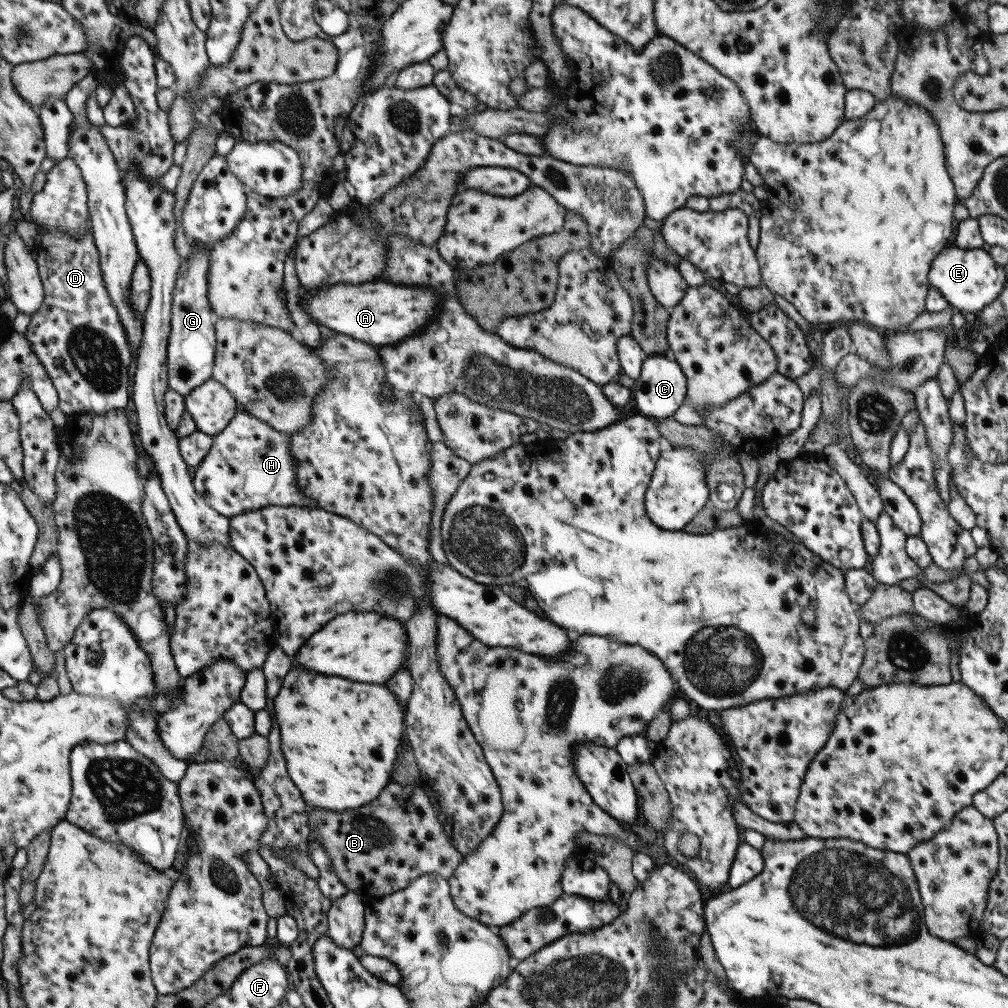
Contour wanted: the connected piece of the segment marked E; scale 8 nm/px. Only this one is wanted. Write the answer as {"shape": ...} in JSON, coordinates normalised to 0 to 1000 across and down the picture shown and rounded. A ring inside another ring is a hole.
{"shape":[[[939,242],[926,257],[920,271],[921,284],[928,286],[941,303],[954,312],[969,312],[995,289],[997,270],[975,247],[955,247]]]}

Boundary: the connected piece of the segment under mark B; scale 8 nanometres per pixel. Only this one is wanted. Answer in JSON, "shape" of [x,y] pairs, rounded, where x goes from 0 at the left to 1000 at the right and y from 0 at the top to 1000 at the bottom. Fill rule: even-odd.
{"shape":[[[385,776],[374,791],[364,798],[338,806],[307,801],[304,798],[303,801],[305,804],[301,809],[305,812],[306,822],[313,826],[313,833],[319,840],[329,865],[338,873],[344,884],[359,884],[366,892],[385,889],[399,883],[409,873],[422,866],[434,866],[443,873],[459,851],[441,830],[425,789],[413,779]]]}

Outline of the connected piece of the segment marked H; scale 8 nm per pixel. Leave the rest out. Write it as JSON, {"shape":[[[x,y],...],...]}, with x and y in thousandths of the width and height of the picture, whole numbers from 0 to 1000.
{"shape":[[[233,400],[232,411],[221,428],[210,433],[207,448],[191,466],[190,482],[192,488],[199,492],[207,504],[225,514],[257,506],[263,502],[307,502],[313,504],[313,495],[305,493],[295,481],[293,473],[293,453],[287,445],[287,432],[275,429],[263,419],[246,411],[237,400]]]}

